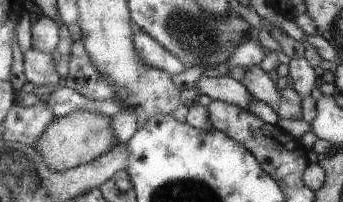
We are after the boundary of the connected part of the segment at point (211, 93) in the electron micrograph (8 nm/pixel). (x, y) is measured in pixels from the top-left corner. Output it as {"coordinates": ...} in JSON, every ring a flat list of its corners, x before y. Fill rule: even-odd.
{"coordinates":[[203,74,194,86,199,93,207,94,212,101,221,101,229,106,239,106,249,111,249,102,256,99,251,96,247,87,229,74,220,77,219,74]]}

